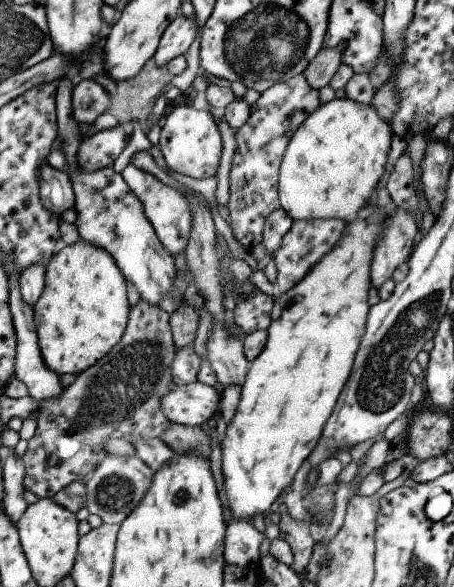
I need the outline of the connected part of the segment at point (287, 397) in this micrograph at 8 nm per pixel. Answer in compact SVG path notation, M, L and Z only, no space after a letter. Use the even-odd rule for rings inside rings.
M366 205L358 211L355 216L347 222L344 235L340 239L340 243L318 265L314 265L310 272L300 281L297 285L294 285L293 289L290 289L288 293L282 293L280 297L276 297L271 313L271 325L268 327L268 339L264 350L258 358L251 363L244 377L244 383L241 386L240 403L238 403L238 409L236 409L236 415L232 417L232 421L228 423L228 429L226 429L225 437L222 441L222 475L224 477L224 491L226 493L226 500L228 510L232 513L231 521L248 521L252 523L252 519L256 517L256 513L265 513L270 511L270 505L274 505L274 509L277 506L277 500L284 491L290 491L293 483L292 477L296 475L298 467L302 465L302 461L312 453L312 449L316 447L318 439L320 439L320 433L322 433L322 427L324 423L328 421L328 417L332 415L334 407L336 407L336 401L338 401L338 395L342 391L342 387L346 385L346 379L350 377L350 371L352 371L352 365L354 364L354 355L358 351L358 345L364 335L364 329L366 326L367 316L370 304L368 302L368 291L370 291L370 265L372 264L372 253L374 253L374 247L376 247L376 241L380 237L380 231L382 231L382 221L386 217L386 210L378 209L375 205Z

